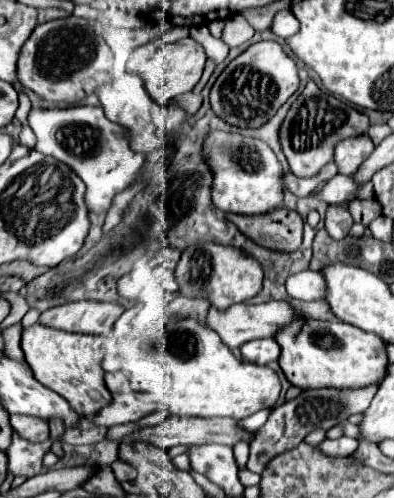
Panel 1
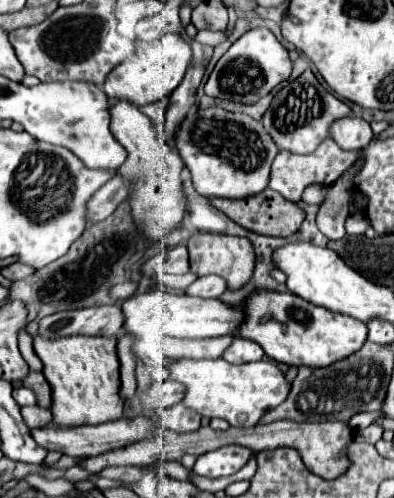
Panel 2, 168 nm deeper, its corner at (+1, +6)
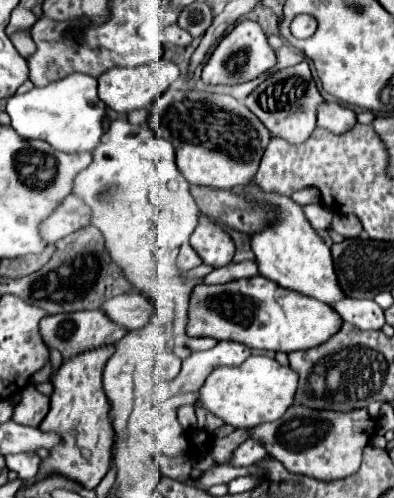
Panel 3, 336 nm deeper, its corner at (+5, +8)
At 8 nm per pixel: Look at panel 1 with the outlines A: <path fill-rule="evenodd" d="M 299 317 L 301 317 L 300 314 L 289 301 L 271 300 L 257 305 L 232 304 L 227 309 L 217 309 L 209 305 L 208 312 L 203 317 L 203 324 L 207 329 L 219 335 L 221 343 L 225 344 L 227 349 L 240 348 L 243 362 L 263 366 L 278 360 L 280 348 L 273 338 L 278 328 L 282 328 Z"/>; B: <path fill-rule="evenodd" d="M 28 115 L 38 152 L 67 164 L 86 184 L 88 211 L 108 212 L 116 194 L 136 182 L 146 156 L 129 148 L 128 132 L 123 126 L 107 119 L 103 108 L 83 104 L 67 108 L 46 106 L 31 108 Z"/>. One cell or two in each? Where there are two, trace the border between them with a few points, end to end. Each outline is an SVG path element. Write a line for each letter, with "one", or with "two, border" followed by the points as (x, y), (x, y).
A: two, border (272, 338), (251, 339), (245, 341), (239, 347)
B: one

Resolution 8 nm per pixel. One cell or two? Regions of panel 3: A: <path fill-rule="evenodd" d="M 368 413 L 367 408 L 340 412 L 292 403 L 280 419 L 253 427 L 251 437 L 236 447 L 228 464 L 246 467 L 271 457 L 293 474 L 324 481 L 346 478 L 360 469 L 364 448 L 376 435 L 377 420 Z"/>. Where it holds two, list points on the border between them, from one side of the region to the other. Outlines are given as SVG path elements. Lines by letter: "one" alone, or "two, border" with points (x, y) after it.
A: two, border (251, 437), (263, 446), (269, 456)

